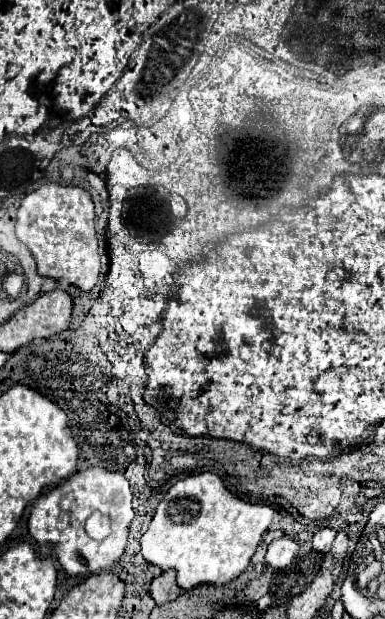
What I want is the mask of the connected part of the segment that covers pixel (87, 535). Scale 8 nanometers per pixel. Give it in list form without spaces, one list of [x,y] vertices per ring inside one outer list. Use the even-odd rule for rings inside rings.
[[[88,467],[44,493],[32,505],[28,531],[38,541],[42,557],[56,557],[68,575],[88,575],[106,571],[120,561],[132,517],[132,487],[128,479],[122,473]],[[110,521],[112,533],[108,535]]]

